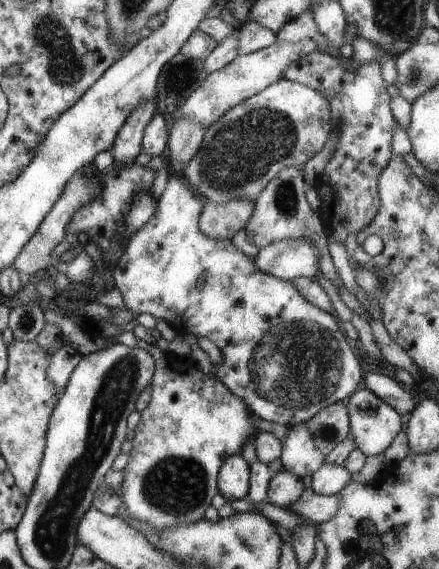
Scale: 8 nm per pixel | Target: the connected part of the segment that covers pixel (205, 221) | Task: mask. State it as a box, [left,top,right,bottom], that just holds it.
[198,197,254,239]

